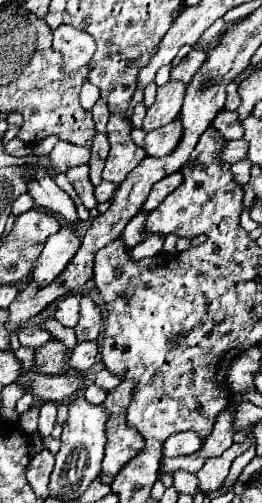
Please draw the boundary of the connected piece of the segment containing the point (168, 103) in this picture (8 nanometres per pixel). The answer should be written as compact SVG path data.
M168 80L164 86L158 86L156 102L148 108L142 130L150 132L150 130L162 128L170 124L172 120L176 120L180 114L184 90L186 90L186 84L180 80Z

